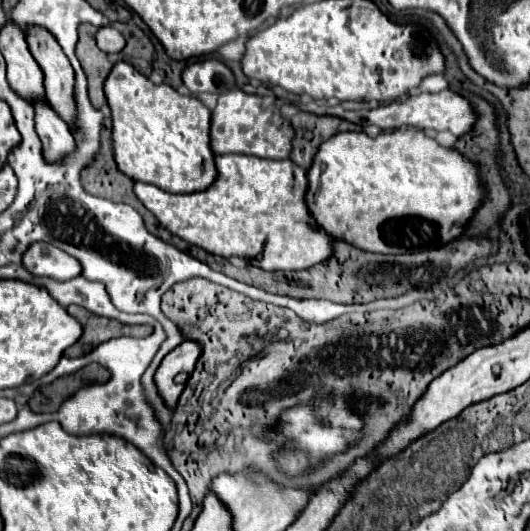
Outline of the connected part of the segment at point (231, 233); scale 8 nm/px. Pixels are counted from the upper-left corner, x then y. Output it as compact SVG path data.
M216 155L216 169L216 183L200 193L172 195L146 183L136 183L134 191L138 199L146 205L146 209L158 217L164 229L182 237L188 243L206 249L212 255L244 257L250 265L264 271L300 271L330 257L330 243L334 243L336 239L330 233L322 231L318 223L314 223L310 209L306 207L306 169L296 167L296 163L290 159L272 161L250 155Z

